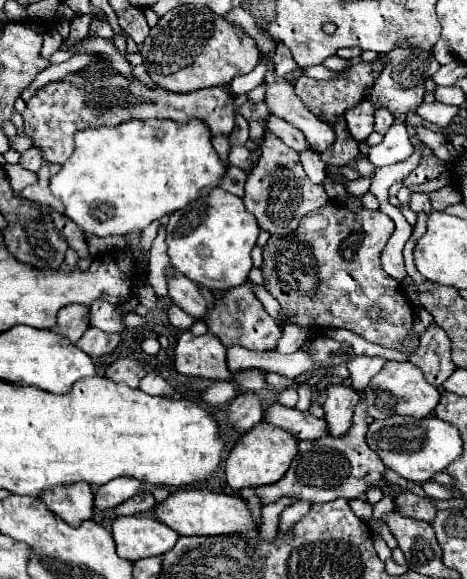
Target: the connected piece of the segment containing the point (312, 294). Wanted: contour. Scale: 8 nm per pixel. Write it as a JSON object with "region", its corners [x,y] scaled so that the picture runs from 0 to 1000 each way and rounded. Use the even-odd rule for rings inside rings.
{"region":[[[707,347],[698,358],[660,368],[642,382],[642,392],[634,402],[621,402],[612,409],[595,409],[595,406],[578,409],[561,434],[561,440],[565,440],[561,475],[570,482],[565,496],[600,523],[600,530],[608,537],[604,554],[651,561],[664,568],[690,568],[690,565],[749,568],[792,592],[882,613],[895,603],[895,585],[887,582],[887,592],[878,599],[865,599],[861,589],[882,579],[887,530],[869,516],[861,492],[848,482],[839,482],[814,458],[814,437],[827,427],[839,402],[844,402],[844,382],[827,368],[792,364],[792,361],[754,368],[732,351]],[[797,530],[814,534],[818,554],[809,554],[809,558],[792,554],[788,537]]]}

